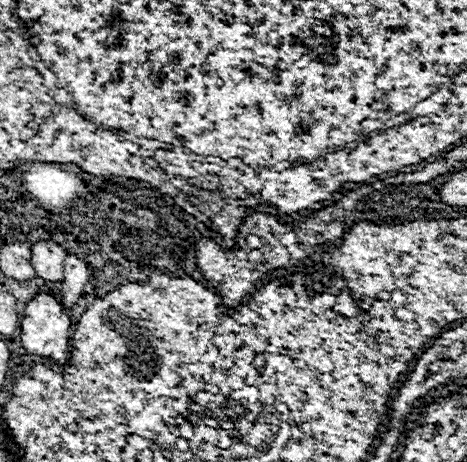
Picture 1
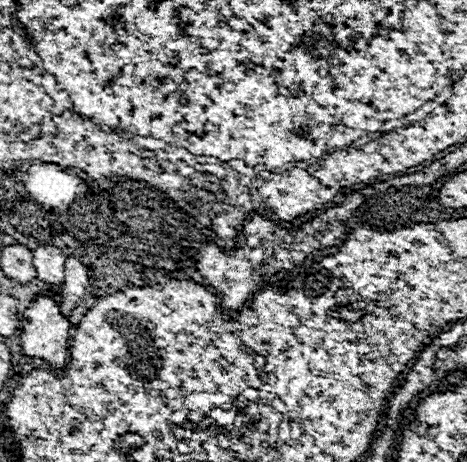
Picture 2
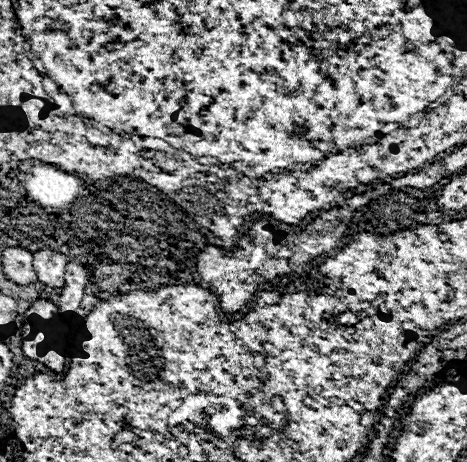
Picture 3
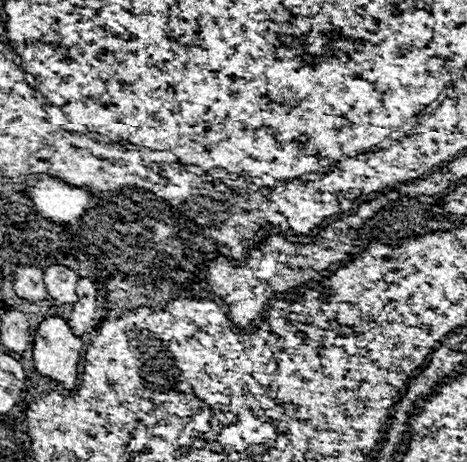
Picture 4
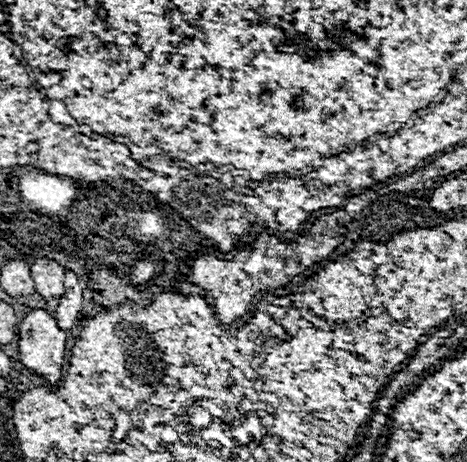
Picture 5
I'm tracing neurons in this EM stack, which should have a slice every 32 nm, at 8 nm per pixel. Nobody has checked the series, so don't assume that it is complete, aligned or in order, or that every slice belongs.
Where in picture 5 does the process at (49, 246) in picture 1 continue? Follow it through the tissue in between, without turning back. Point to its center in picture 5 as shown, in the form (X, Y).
(50, 275)

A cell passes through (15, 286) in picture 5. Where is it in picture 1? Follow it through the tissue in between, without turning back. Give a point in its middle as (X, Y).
(15, 260)

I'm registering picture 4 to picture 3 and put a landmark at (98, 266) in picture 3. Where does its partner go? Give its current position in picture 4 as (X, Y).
(108, 278)

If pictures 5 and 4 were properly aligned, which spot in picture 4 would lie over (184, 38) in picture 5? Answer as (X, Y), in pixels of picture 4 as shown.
(182, 45)

